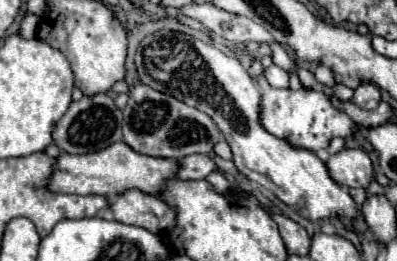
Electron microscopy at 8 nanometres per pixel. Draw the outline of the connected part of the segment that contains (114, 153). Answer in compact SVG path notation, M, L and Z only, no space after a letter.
M118 141L102 151L86 153L86 155L70 155L60 153L54 163L54 171L46 183L46 189L54 193L78 193L78 195L104 195L114 197L116 193L124 193L126 189L140 189L148 195L156 195L162 191L164 181L172 179L178 171L178 163L172 159L148 157L136 153L124 141Z

